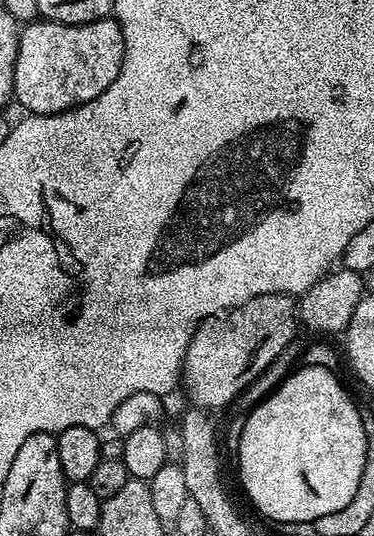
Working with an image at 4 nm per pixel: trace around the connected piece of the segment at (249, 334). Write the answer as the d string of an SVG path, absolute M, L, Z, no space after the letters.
M262 294L219 316L206 318L188 337L182 365L182 388L197 409L224 408L255 383L297 339L298 304L291 296Z

